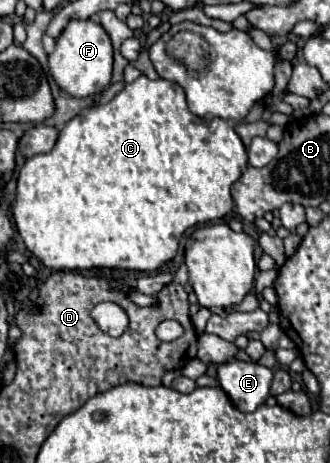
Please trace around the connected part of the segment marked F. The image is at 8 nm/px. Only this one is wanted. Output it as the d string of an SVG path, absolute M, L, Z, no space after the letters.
M90 19L86 21L70 21L68 27L62 31L60 39L56 41L56 47L52 55L48 57L50 73L56 81L56 85L68 93L70 97L82 99L96 95L104 91L110 85L112 77L112 43L106 31L102 31L100 23L94 23Z

